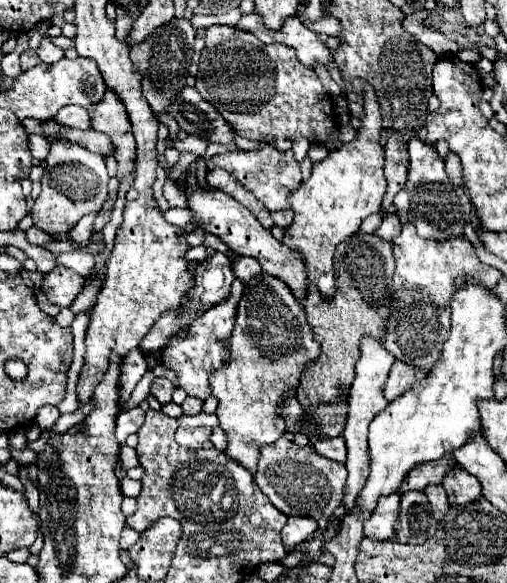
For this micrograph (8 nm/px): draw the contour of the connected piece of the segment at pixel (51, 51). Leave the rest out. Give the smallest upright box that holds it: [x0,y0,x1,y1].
[36,38,64,64]

